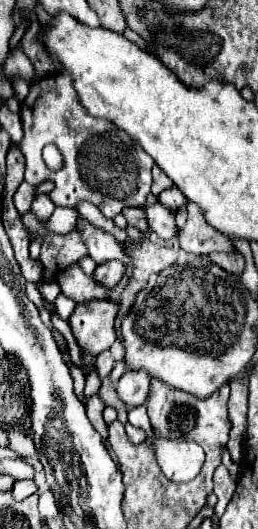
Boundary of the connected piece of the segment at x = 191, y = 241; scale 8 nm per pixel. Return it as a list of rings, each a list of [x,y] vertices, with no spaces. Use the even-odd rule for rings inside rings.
[[[187,203],[187,209],[189,209],[187,225],[177,235],[181,249],[195,255],[209,255],[213,251],[225,251],[225,253],[237,251],[225,235],[213,231],[213,227],[205,223],[205,217],[201,215],[201,211],[197,211],[197,207],[193,207],[193,203]]]

